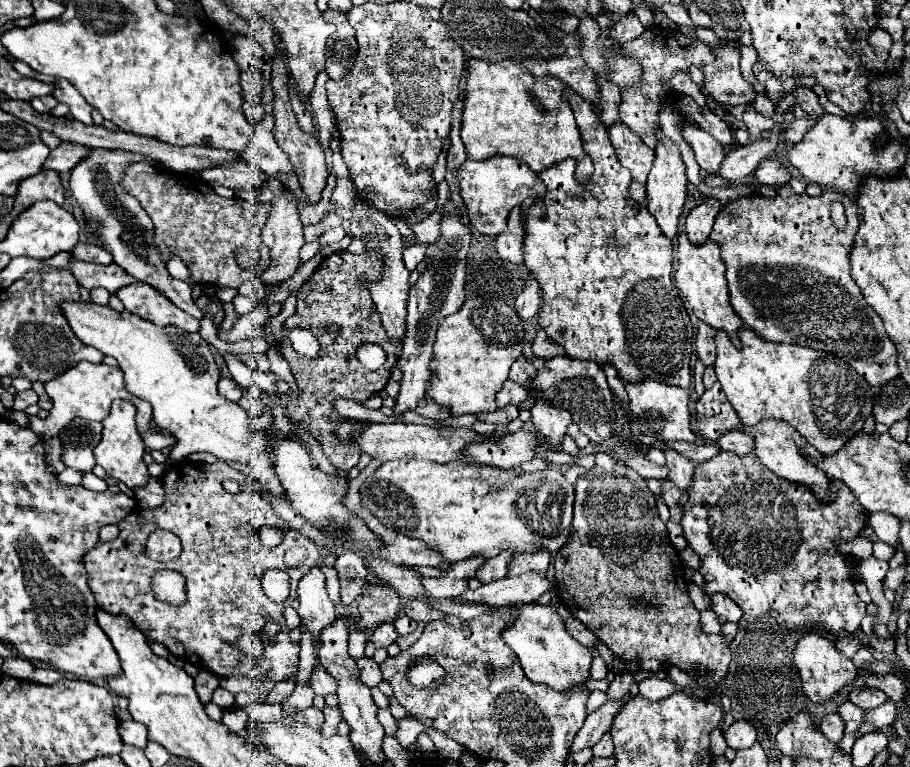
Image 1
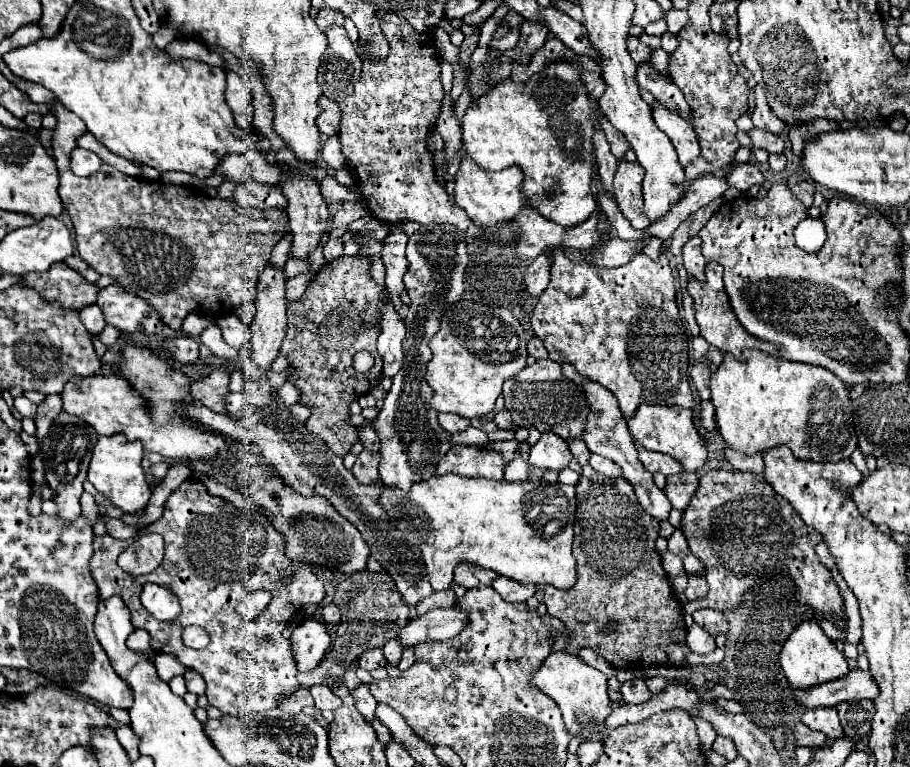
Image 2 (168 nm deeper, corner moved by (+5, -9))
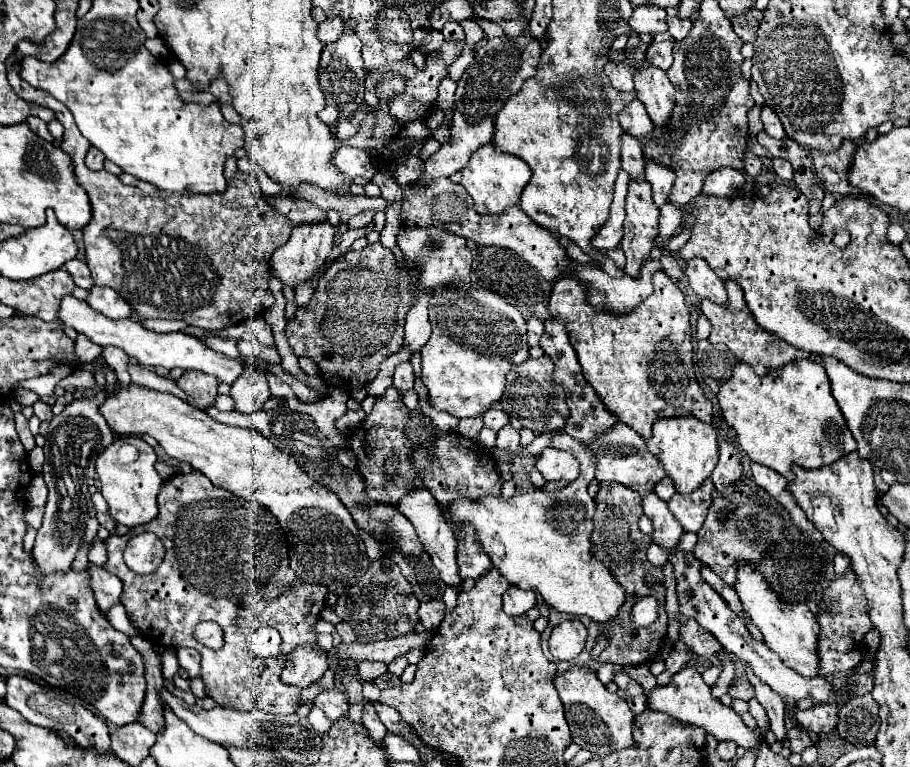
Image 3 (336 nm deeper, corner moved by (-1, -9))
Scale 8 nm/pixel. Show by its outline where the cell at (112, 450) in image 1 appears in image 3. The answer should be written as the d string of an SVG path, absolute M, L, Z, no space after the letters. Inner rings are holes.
M120 437L114 441L108 449L102 451L102 455L96 459L96 473L100 479L100 493L104 495L110 515L120 525L142 525L156 517L156 495L162 489L162 479L154 469L156 453L154 449L140 437ZM128 441L128 444L123 444ZM132 443L132 444L129 444ZM121 446L120 455L116 455Z

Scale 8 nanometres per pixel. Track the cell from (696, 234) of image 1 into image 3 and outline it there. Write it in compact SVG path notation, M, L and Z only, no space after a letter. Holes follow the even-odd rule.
M694 257L686 263L686 277L690 287L702 299L710 299L714 303L726 303L726 289L722 279L718 279L718 275L710 269L710 265L706 265L702 257Z

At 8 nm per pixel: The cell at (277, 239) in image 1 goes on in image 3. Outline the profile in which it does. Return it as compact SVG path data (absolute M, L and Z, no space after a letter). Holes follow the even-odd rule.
M246 369L238 381L232 383L232 399L236 401L236 409L244 413L256 413L264 407L264 403L270 399L268 389L268 371L258 369Z

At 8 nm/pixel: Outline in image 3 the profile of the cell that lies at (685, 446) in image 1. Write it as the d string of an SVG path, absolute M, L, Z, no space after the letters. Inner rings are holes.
M624 423L614 425L614 429L610 429L610 433L598 437L598 441L594 441L594 445L586 443L586 447L594 449L594 453L598 453L596 479L600 483L616 481L616 483L622 483L622 485L638 491L640 495L646 495L666 475L660 459L646 449L646 441L642 439L642 435Z

